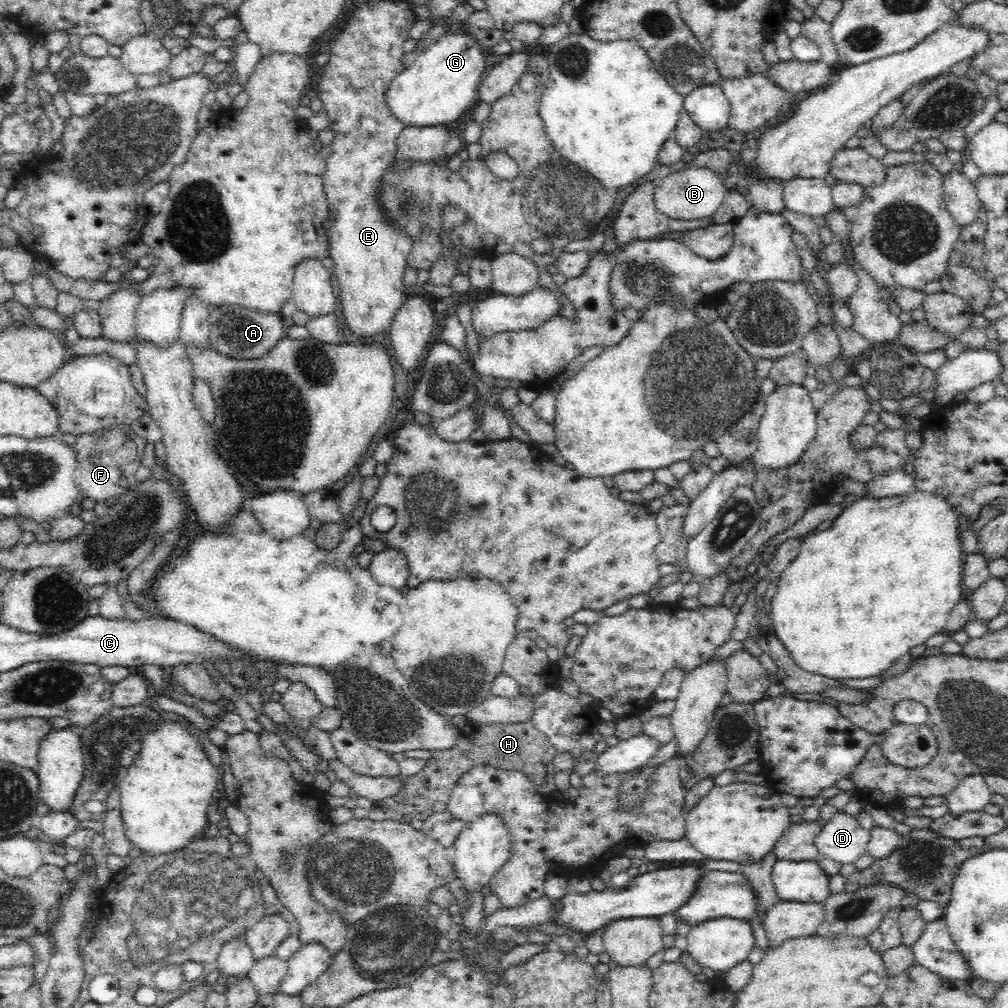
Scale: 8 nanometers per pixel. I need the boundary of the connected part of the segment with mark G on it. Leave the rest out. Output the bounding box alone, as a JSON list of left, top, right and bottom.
[386,32,486,127]

